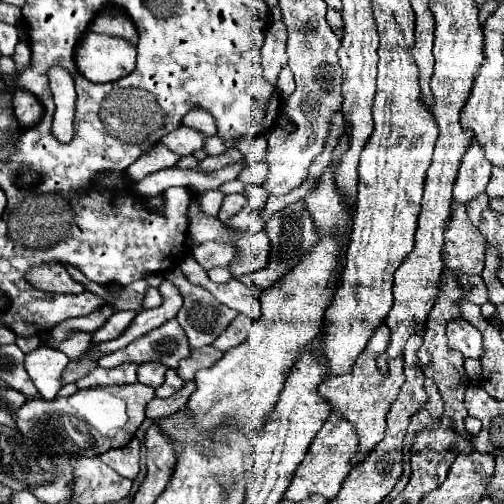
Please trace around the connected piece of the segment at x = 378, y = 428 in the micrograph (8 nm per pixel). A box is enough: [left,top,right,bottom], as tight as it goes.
[318,326,404,456]

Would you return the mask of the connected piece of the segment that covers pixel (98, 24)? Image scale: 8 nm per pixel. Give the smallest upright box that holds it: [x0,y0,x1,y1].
[92,14,138,42]

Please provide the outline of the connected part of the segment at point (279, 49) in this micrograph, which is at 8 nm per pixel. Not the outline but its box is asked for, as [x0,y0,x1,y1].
[261,21,288,84]

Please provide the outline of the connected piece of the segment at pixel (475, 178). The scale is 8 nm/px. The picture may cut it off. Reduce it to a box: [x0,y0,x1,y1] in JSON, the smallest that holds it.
[454,138,492,204]

